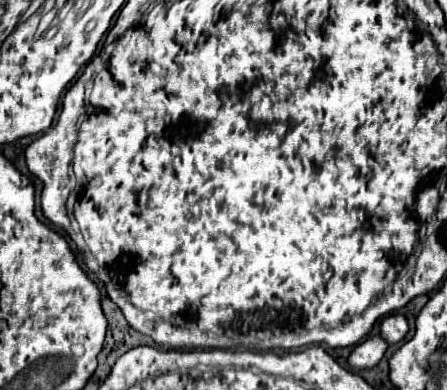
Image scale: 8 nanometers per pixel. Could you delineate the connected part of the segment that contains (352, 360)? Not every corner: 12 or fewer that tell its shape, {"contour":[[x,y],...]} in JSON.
{"contour":[[380,336],[354,346],[348,364],[356,370],[380,362],[388,344]]}

